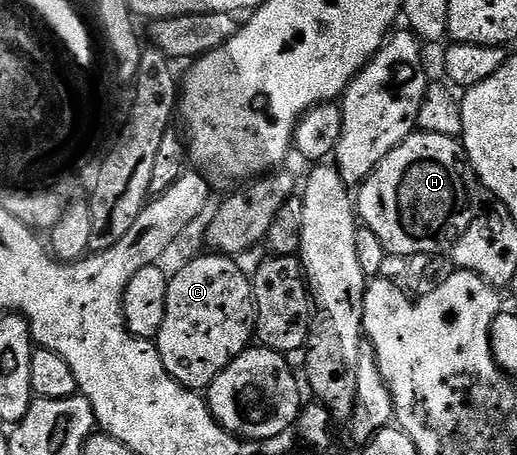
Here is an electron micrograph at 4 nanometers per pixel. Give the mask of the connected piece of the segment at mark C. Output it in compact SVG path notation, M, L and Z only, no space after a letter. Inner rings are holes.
M227 255L195 257L167 282L165 323L157 338L165 371L178 385L206 390L252 344L255 337L255 290L238 260Z

